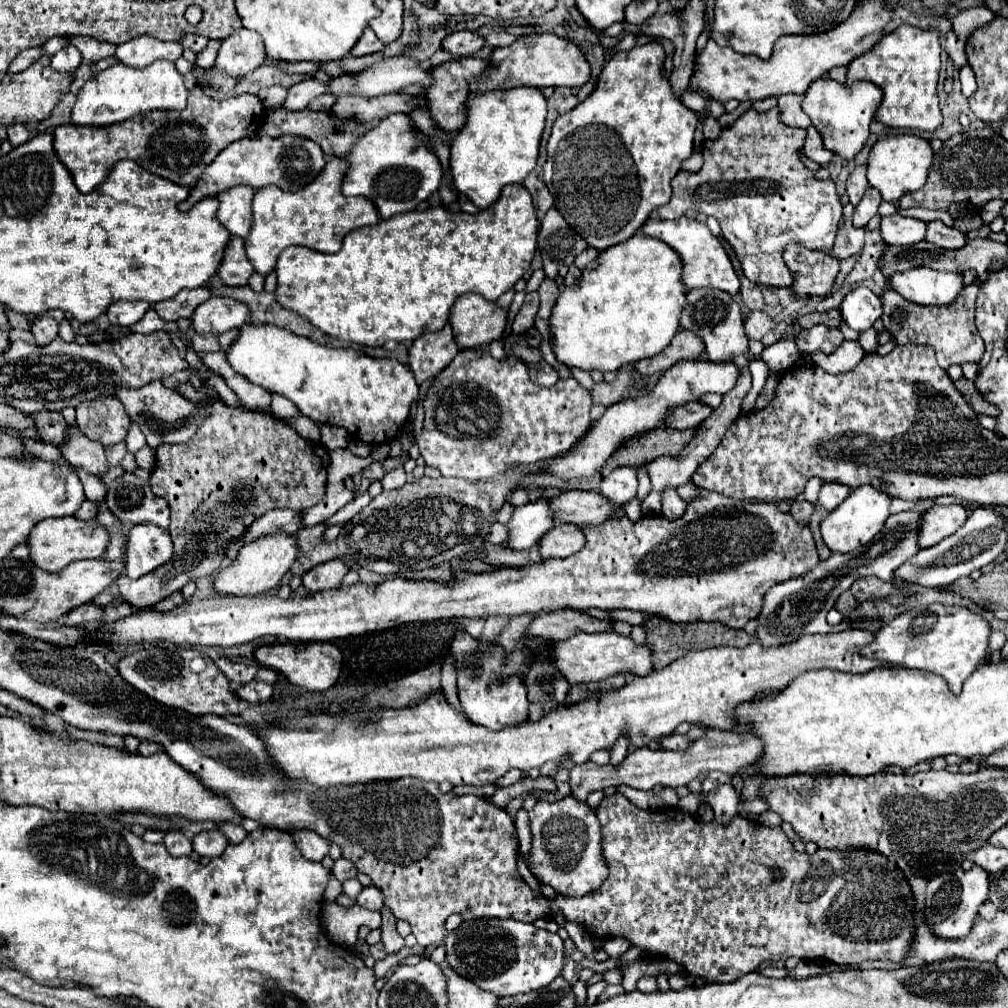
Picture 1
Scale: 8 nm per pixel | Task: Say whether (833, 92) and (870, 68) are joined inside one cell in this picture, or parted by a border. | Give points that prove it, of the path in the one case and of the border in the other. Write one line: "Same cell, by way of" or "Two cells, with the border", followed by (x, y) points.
Two cells, with the border (845, 84), (854, 84), (857, 80), (866, 80), (880, 87), (883, 91), (882, 104), (878, 107), (873, 119)

